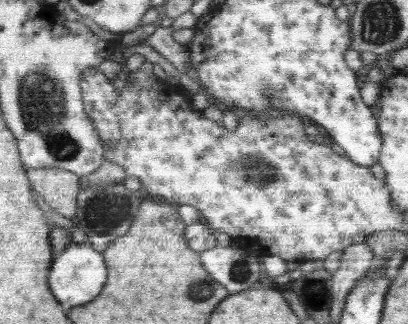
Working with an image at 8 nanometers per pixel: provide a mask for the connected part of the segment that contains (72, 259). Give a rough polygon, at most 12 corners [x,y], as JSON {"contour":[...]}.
{"contour":[[73,243],[51,265],[62,306],[91,302],[107,268],[101,251]]}

